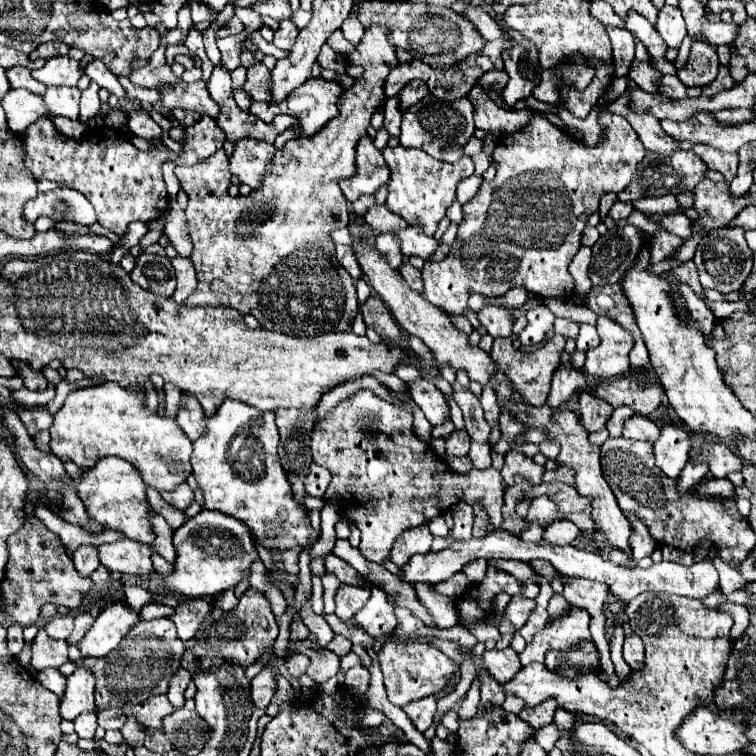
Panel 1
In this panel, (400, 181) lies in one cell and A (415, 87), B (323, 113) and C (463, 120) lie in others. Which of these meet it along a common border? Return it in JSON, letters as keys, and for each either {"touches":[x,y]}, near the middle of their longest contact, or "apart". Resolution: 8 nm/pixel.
{"A":"apart","B":"apart","C":{"touches":[430,155]}}

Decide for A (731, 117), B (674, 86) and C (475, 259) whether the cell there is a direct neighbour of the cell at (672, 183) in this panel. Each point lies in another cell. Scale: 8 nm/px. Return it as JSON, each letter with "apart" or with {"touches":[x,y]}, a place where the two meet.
{"A":"apart","B":"apart","C":{"touches":[633,175]}}

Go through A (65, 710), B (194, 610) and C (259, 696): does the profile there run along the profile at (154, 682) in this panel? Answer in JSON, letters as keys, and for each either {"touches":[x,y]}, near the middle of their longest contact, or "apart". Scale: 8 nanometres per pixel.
{"A":{"touches":[94,683]},"B":{"touches":[174,629]},"C":"apart"}

